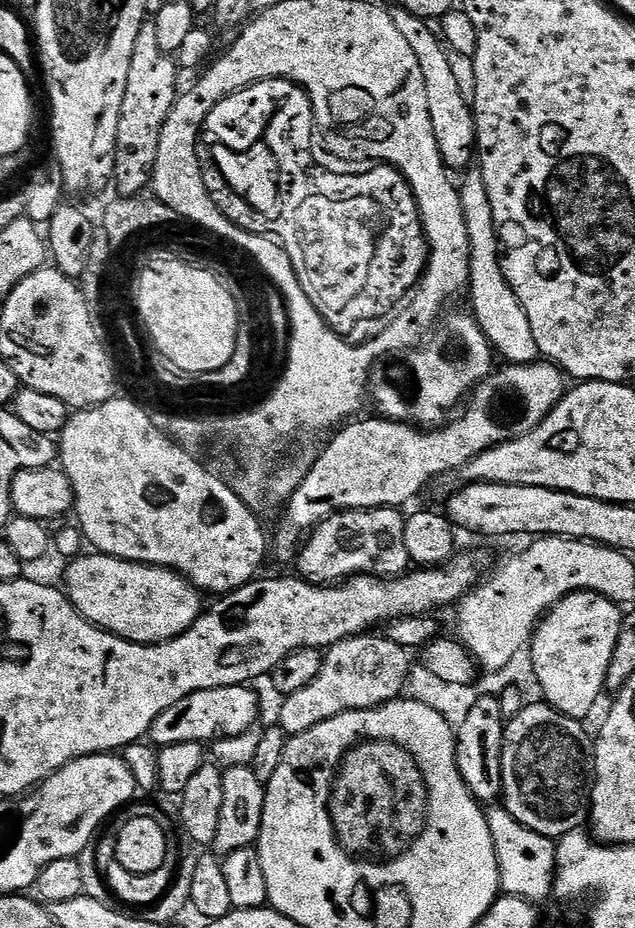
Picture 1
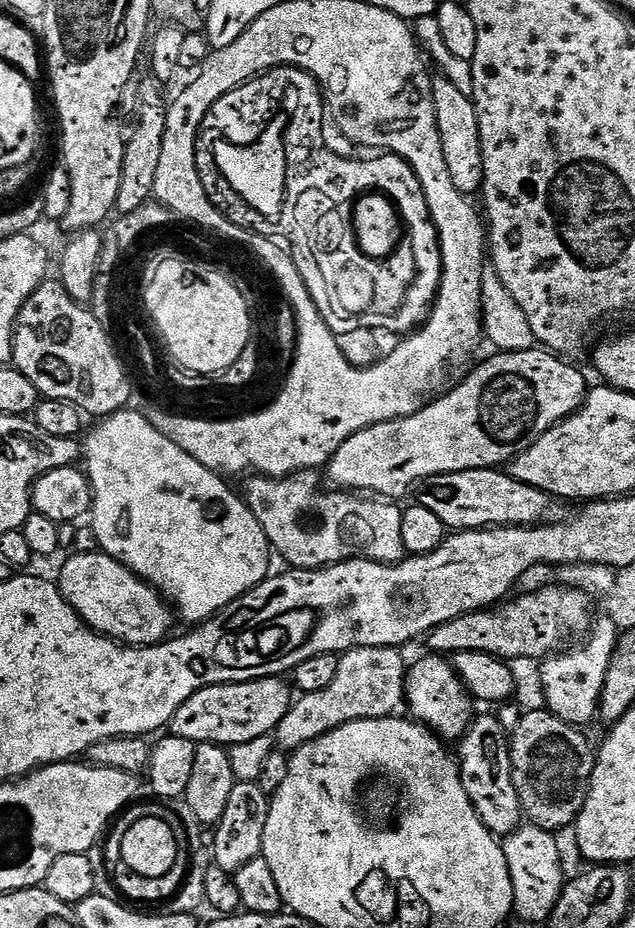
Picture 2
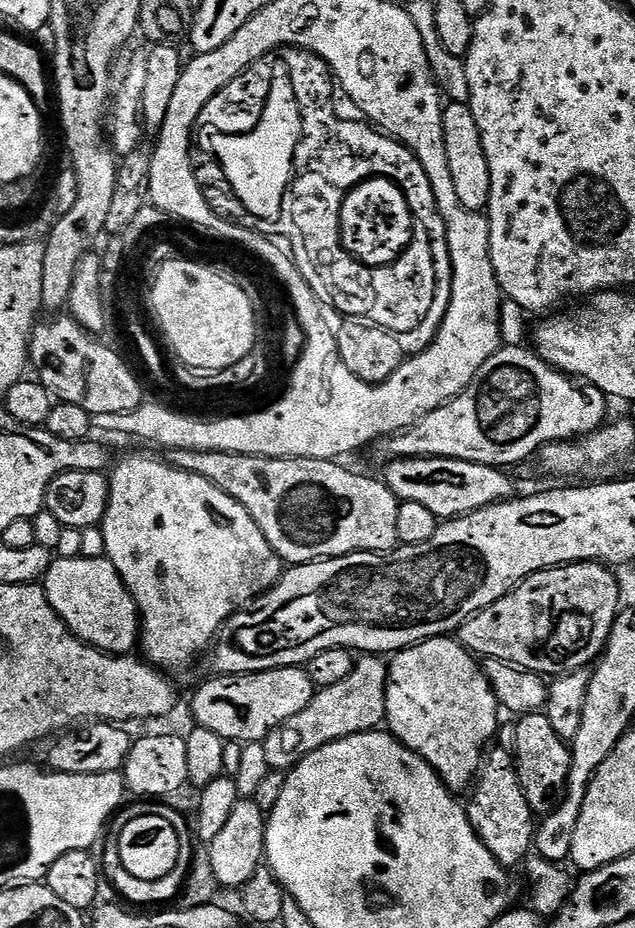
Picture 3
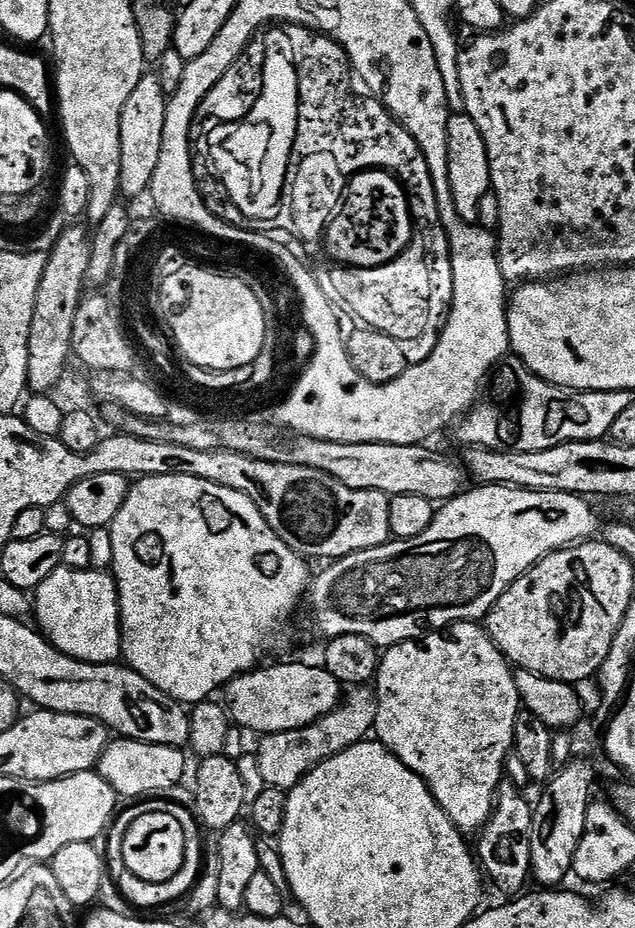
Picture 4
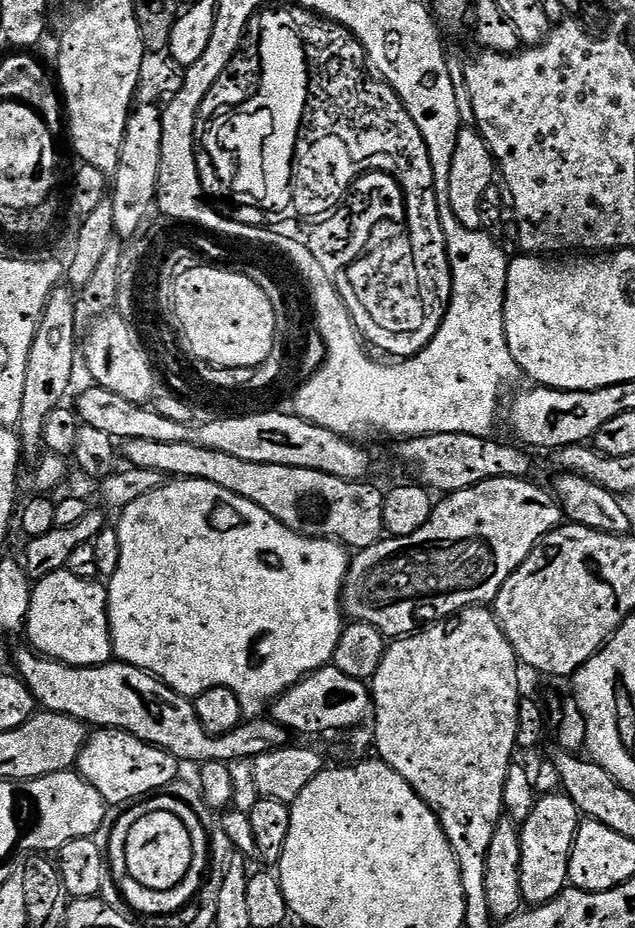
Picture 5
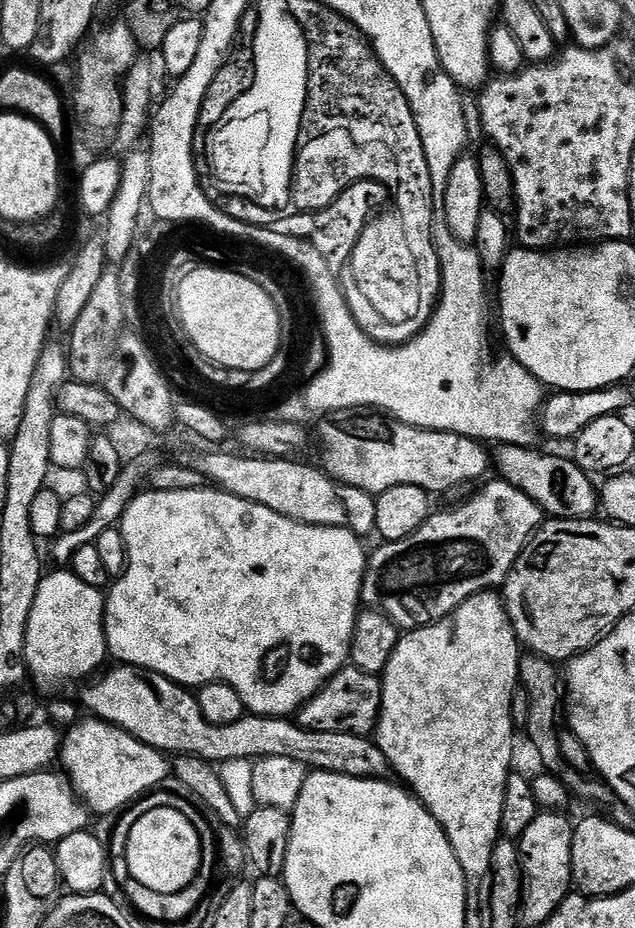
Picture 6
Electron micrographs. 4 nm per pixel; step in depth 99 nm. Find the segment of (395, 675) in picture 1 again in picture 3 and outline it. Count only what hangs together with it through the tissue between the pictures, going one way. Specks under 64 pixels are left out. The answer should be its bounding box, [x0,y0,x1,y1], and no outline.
[262,654,388,773]

